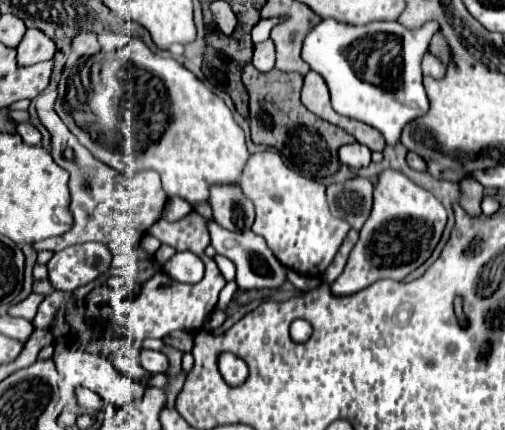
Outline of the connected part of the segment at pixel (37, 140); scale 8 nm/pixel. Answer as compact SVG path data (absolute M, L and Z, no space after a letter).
M31 122L17 124L17 132L19 132L19 136L23 138L25 144L33 144L33 146L41 144L41 134L39 134L39 130Z

